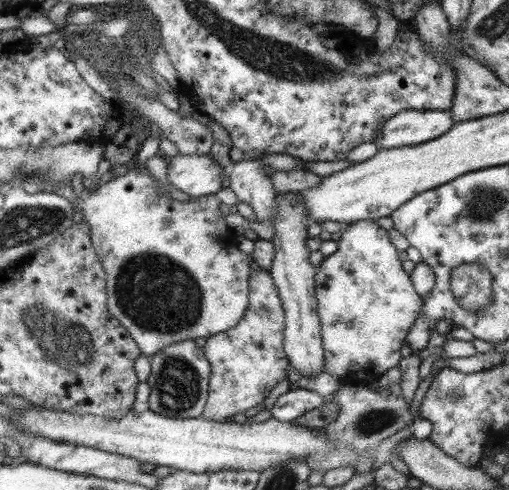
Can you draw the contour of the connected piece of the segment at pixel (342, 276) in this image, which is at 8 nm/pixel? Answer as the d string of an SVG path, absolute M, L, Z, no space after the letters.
M372 220L350 224L336 242L336 254L322 260L314 278L322 326L324 372L342 378L344 386L370 388L370 384L378 382L384 372L400 364L400 346L406 342L412 324L418 320L424 300L416 294L410 276L402 270L398 250L390 244L386 230L378 228Z

